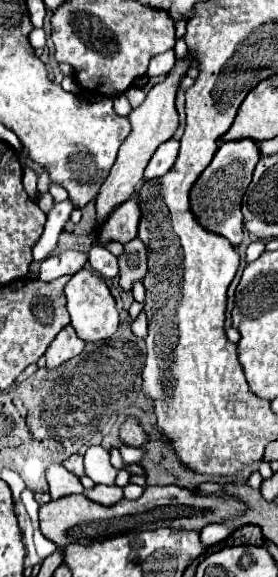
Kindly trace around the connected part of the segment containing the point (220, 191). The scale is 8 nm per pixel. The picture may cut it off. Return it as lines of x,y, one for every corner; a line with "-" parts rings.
228,141
220,143
218,151
214,153
214,159
210,165
202,171
202,175
196,179
196,183
190,189
190,211
198,219
198,223
216,235
222,235
228,239
234,247
242,243
242,197
246,193
248,183
252,181
252,171
256,167
256,161
260,159
258,145
254,141

